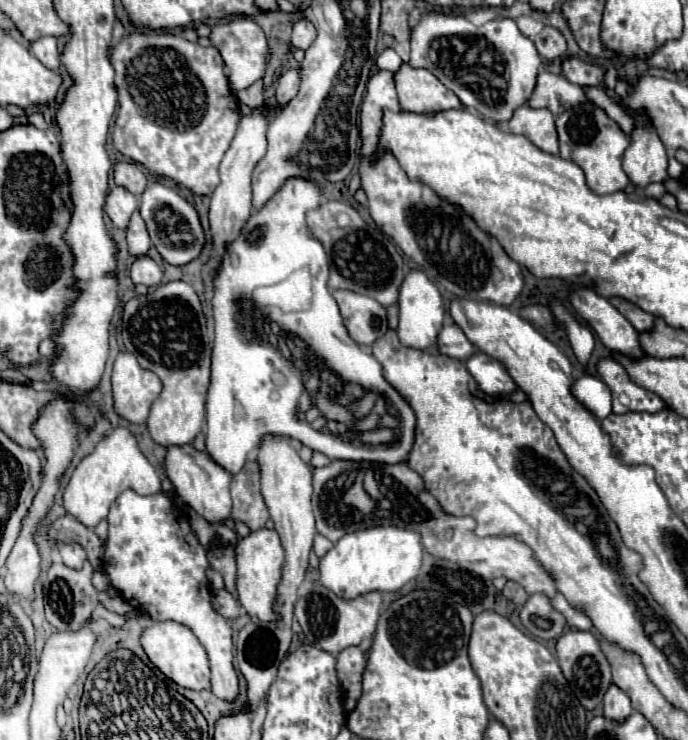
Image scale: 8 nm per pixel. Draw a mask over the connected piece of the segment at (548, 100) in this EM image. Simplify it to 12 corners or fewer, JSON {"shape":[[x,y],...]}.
{"shape":[[548,70],[528,98],[554,116],[588,102],[582,88]]}

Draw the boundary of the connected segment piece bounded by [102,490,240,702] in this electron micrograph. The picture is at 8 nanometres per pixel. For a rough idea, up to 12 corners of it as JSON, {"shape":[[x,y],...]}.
{"shape":[[122,492],[102,568],[138,612],[188,626],[236,702],[232,628],[168,494]]}

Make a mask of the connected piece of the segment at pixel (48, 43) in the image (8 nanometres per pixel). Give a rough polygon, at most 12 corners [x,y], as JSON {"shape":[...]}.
{"shape":[[56,38],[32,42],[30,52],[46,68],[60,68]]}

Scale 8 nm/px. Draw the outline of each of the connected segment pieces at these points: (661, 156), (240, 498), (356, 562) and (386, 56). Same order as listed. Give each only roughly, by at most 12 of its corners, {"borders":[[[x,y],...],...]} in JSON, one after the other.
{"borders":[[[644,110],[636,128],[624,172],[636,186],[666,180],[668,156]],[[246,462],[232,476],[232,518],[264,528],[268,508],[260,470]],[[376,526],[342,536],[320,582],[352,600],[398,592],[422,566],[420,534]],[[392,48],[378,56],[380,70],[396,72],[402,66],[400,58]]]}

